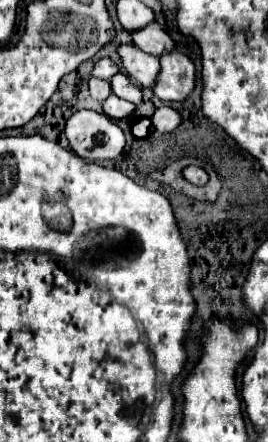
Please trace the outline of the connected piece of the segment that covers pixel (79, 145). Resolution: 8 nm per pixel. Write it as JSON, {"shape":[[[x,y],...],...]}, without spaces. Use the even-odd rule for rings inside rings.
{"shape":[[[76,111],[66,119],[66,139],[74,155],[82,159],[116,159],[124,145],[124,133],[104,113]]]}

